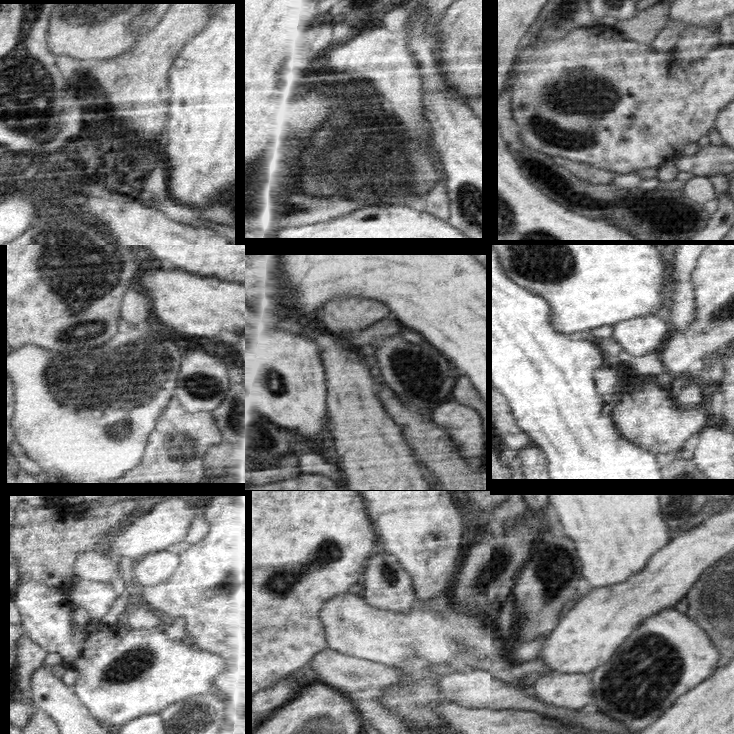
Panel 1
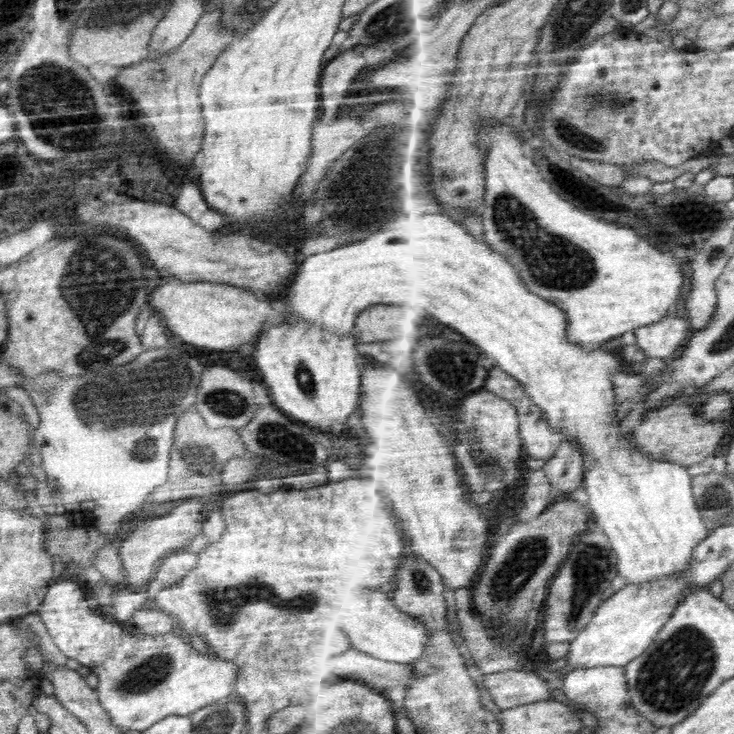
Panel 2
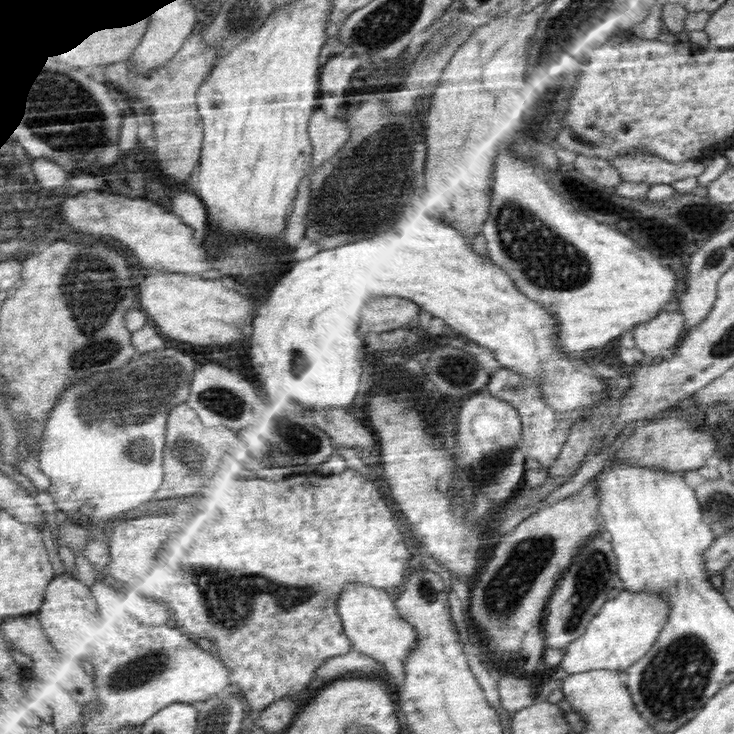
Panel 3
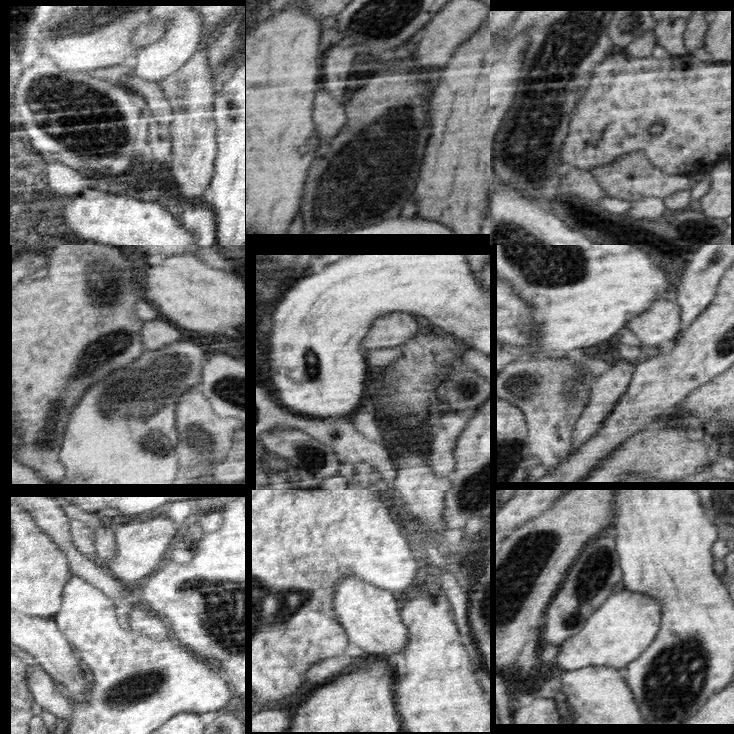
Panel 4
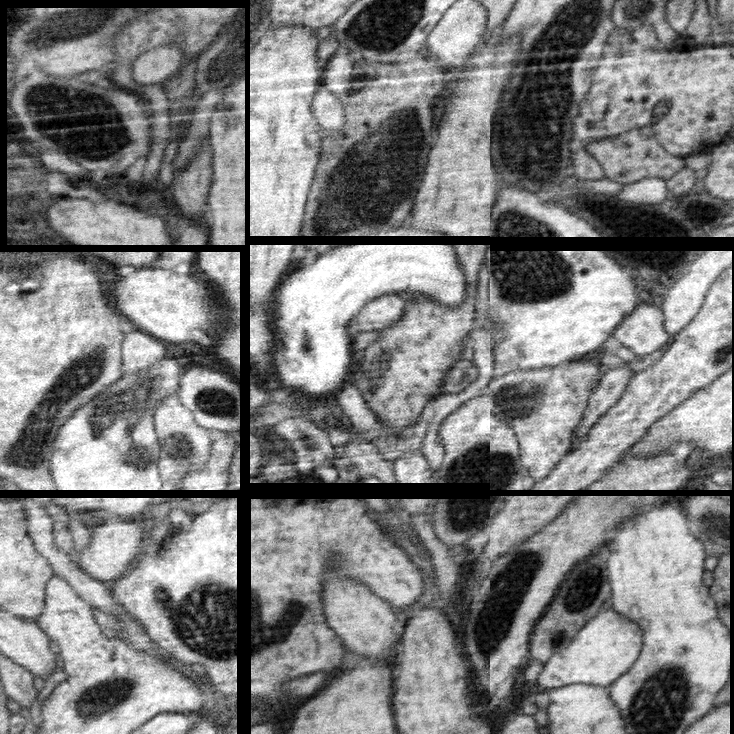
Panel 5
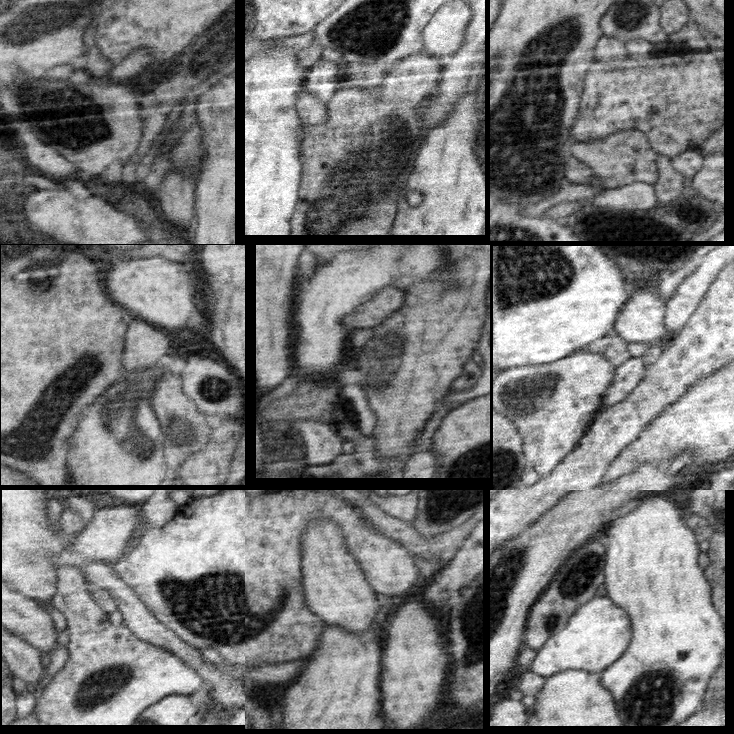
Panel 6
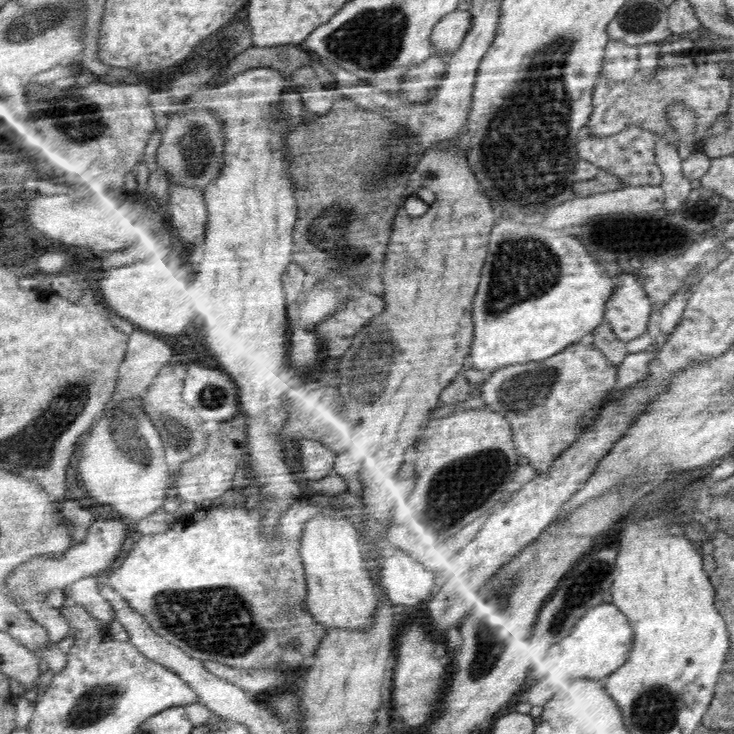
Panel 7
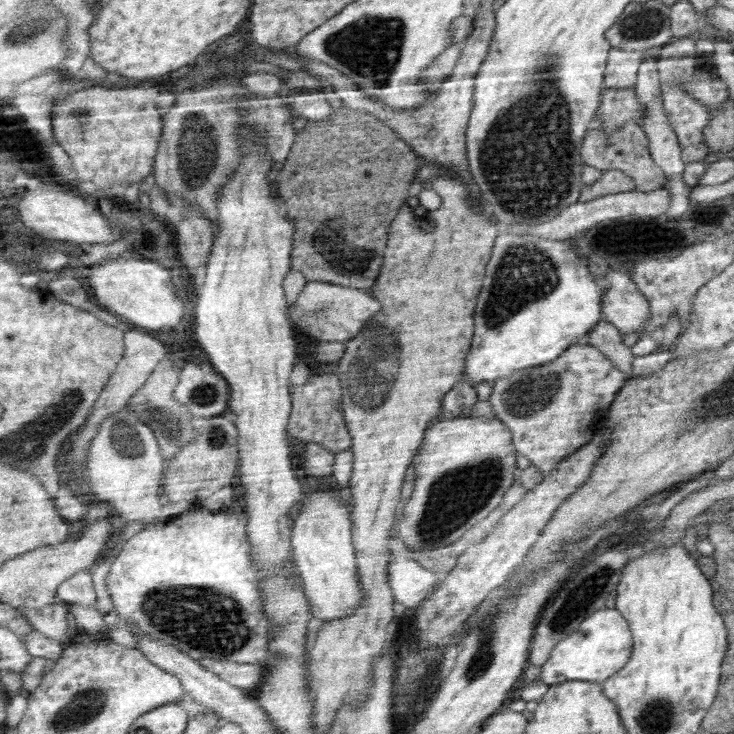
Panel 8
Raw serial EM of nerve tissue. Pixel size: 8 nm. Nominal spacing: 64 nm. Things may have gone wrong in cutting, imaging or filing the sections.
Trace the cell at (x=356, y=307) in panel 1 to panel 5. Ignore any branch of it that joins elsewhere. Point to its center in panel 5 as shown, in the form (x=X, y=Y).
(x=383, y=312)

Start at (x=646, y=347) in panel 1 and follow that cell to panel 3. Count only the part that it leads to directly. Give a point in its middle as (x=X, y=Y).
(x=665, y=333)

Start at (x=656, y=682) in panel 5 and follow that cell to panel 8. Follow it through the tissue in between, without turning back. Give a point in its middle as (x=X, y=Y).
(x=664, y=694)

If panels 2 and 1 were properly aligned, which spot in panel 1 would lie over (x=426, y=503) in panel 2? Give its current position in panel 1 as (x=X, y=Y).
(x=399, y=503)

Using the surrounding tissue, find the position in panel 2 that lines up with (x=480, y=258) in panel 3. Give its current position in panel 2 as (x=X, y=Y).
(x=477, y=257)

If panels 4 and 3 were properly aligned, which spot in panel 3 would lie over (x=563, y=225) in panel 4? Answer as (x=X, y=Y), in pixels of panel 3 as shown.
(x=570, y=210)

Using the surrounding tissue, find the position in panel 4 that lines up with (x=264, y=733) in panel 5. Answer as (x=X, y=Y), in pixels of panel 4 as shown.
(x=265, y=721)

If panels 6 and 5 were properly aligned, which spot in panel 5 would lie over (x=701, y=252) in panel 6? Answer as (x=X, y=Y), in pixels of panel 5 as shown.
(x=695, y=257)

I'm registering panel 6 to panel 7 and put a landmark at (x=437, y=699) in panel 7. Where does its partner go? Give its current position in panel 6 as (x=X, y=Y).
(x=428, y=691)

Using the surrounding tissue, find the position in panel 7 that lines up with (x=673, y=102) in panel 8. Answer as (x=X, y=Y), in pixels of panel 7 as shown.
(x=670, y=99)

